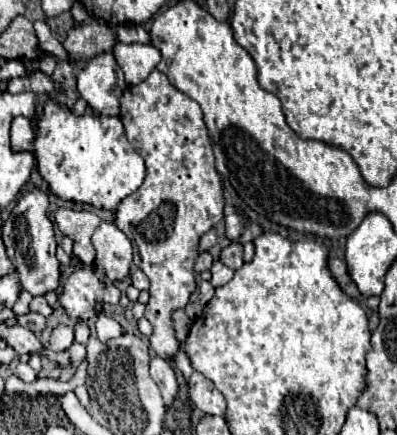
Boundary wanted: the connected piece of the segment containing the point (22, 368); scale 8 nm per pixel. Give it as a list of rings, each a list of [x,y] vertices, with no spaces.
[[[19,362],[19,366],[17,366],[17,376],[23,380],[23,382],[35,382],[35,378],[37,378],[37,372],[27,364],[27,362]]]

